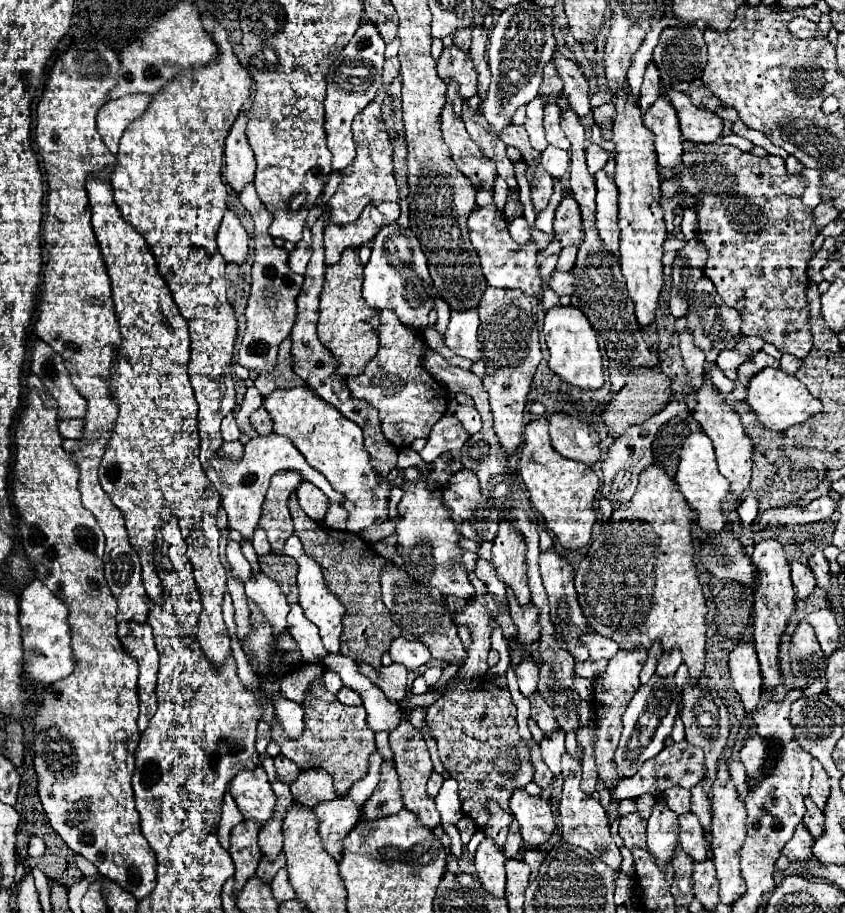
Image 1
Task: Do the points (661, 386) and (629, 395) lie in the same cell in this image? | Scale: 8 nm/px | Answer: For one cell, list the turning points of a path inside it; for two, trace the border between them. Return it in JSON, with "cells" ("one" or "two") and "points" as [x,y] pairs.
{"cells":"one","points":[[646,394]]}

